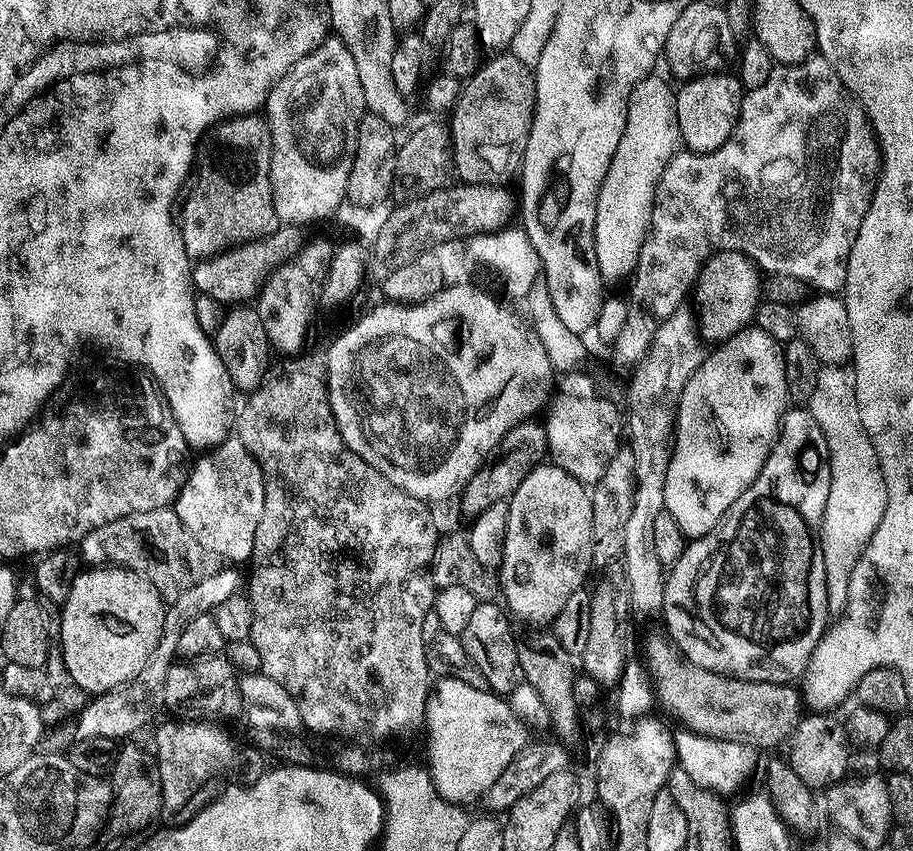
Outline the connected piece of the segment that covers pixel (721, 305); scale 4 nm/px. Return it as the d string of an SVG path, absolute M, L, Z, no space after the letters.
M716 252L696 277L695 296L700 303L698 331L709 342L726 341L755 321L756 307L762 303L762 273L741 252Z

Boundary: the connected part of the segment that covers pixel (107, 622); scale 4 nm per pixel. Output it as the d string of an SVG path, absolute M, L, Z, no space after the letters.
M92 566L81 571L73 585L69 596L64 601L60 612L60 628L58 624L58 652L64 655L64 668L68 676L87 694L108 692L112 688L122 686L130 678L146 666L146 658L154 654L154 646L165 639L164 610L166 601L160 597L158 590L146 578L134 574L125 568L111 566Z

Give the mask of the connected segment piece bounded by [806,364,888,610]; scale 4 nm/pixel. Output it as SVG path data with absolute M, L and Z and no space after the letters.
M830 364L821 367L814 394L806 405L814 422L822 426L822 434L828 447L830 462L830 498L826 498L826 510L820 527L822 566L826 566L826 598L829 609L842 610L846 606L846 594L850 594L850 574L860 561L862 550L874 538L878 522L886 510L888 495L886 482L874 454L874 446L862 430L856 405L856 374L851 367Z

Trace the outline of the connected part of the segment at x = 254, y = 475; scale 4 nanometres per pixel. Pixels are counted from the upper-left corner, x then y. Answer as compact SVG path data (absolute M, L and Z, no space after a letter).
M235 438L223 440L200 461L191 465L188 479L176 495L175 509L182 526L213 557L221 556L224 562L251 561L254 550L254 533L262 522L264 501L264 475L253 457Z

